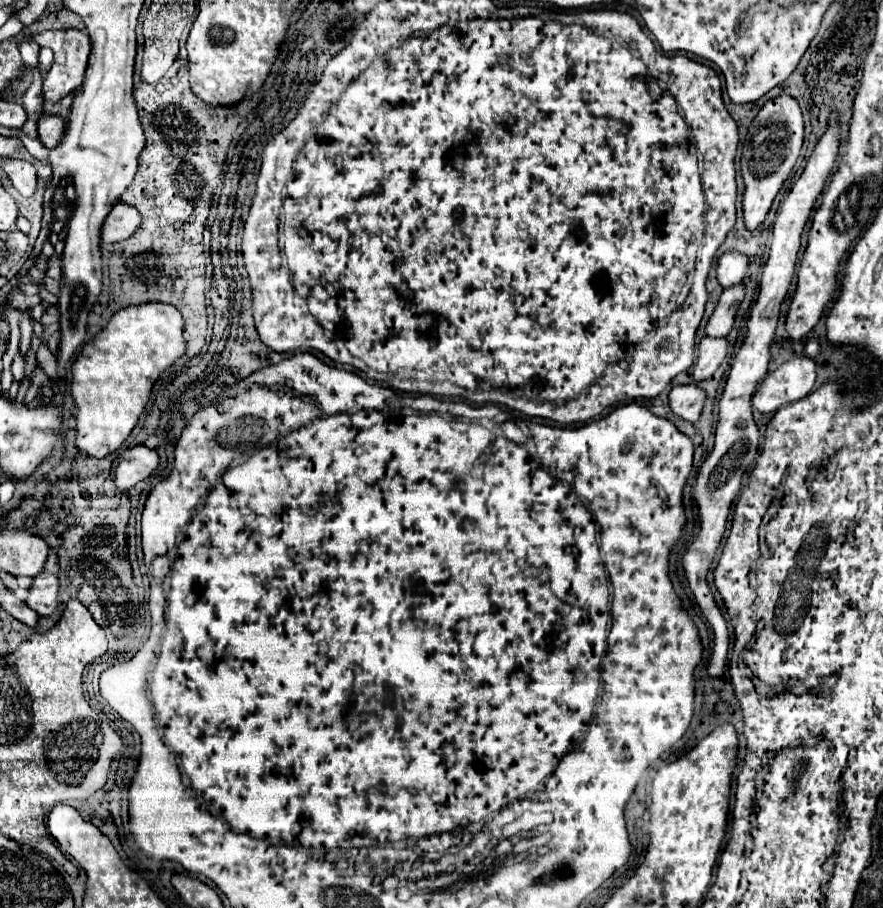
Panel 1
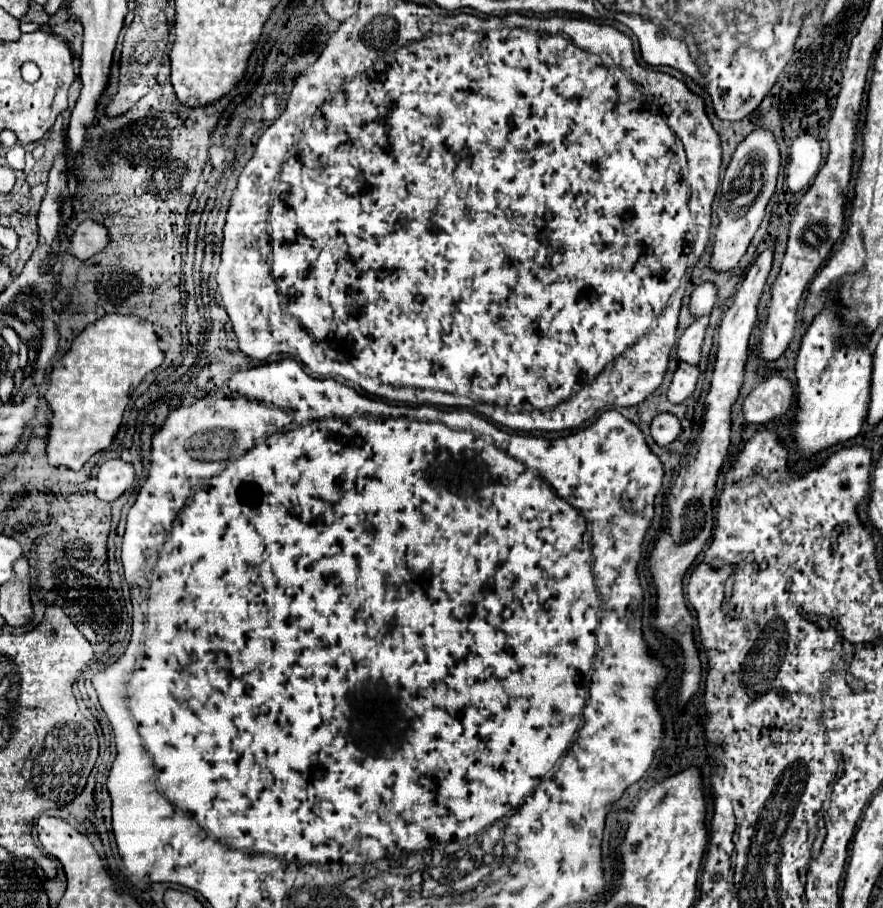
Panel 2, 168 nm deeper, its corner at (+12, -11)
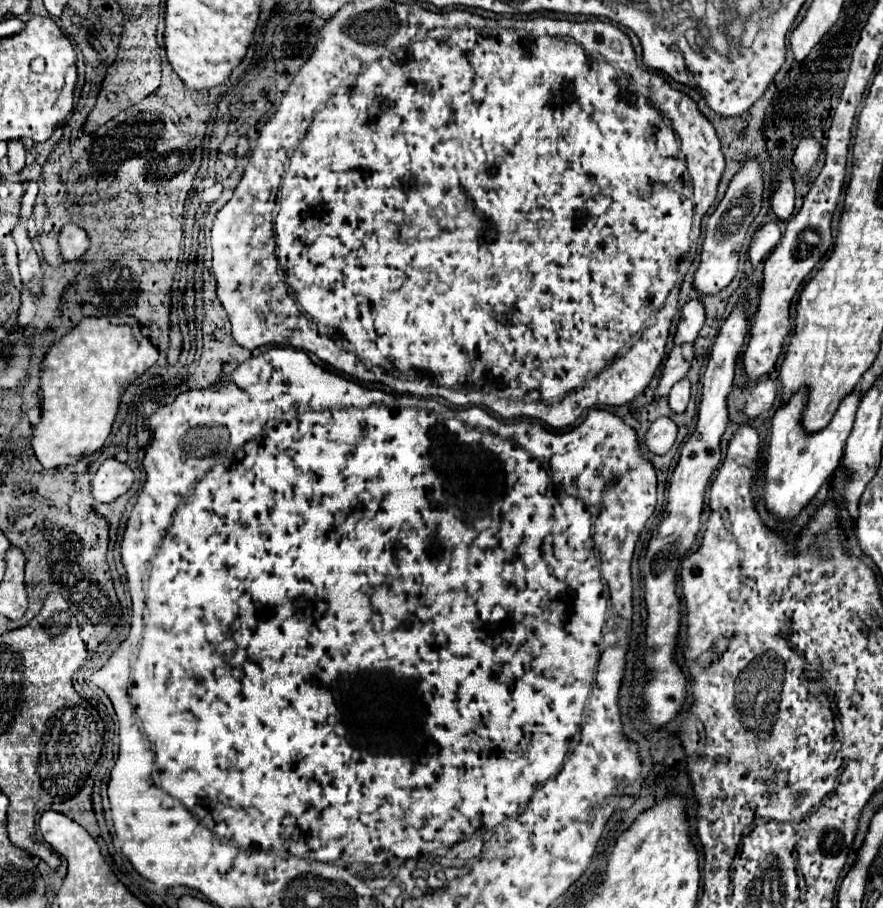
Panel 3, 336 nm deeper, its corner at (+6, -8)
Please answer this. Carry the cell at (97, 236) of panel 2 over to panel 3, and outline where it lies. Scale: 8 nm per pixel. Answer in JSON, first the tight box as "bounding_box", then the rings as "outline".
{"bounding_box":[58,223,90,261],"outline":[[[68,223],[62,227],[60,237],[58,237],[58,247],[60,247],[60,255],[64,261],[78,259],[80,255],[84,255],[88,245],[90,245],[90,239],[84,233],[84,229],[80,229],[74,223]]]}

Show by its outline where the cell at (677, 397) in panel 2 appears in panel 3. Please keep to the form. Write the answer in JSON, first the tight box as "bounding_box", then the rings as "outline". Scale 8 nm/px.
{"bounding_box":[668,377,690,413],"outline":[[[684,377],[682,381],[678,381],[670,395],[668,395],[668,405],[674,413],[684,413],[686,411],[686,405],[688,405],[688,399],[690,399],[690,381]]]}

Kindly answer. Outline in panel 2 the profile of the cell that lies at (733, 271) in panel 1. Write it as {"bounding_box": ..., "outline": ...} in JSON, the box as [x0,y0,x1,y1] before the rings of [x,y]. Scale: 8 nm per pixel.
{"bounding_box":[690,282,718,318],"outline":[[[702,282],[700,286],[696,286],[690,298],[690,310],[694,318],[710,314],[716,304],[716,298],[718,298],[718,288],[714,282]]]}

